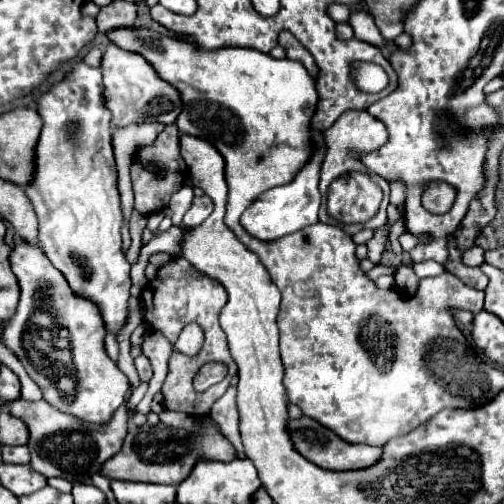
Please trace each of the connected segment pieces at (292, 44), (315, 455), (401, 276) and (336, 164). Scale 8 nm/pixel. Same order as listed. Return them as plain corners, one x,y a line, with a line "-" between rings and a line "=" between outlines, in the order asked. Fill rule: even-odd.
282,31
282,33
280,33
280,41
278,41
278,45
280,45
280,47
284,47
284,51
286,51
286,57
288,57
288,59
300,61
312,77
316,77
316,75
318,75
318,67
316,67
316,63
314,63
314,59
312,59
312,55
310,55
302,45
300,45
300,41
298,41
292,33
=
302,417
298,421
290,421
290,435
292,441
296,445
296,449
312,463
316,463
322,469
330,469
330,471
354,471
354,469
362,469
362,467
372,467
374,463
378,463
378,459
382,459
382,449
372,447
372,445
354,445
348,443
344,439
340,439
334,431
322,427
320,423
316,423
310,417
=
402,265
398,271
396,271
396,285
406,291
406,293
414,293
416,287
418,287
418,277
414,273
414,269
410,265
=
346,111
336,119
336,123
330,129
324,131
324,141
326,141
326,157
322,163
322,183
320,183
322,197
324,193
328,193
332,181
336,181
340,175
352,171
364,173
366,167
362,165
358,155
364,153
366,149
380,149
388,141
388,131
384,123
374,119
366,111

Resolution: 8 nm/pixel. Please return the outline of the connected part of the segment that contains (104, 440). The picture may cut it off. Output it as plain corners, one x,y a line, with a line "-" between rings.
16,399
14,403
8,403
8,409
14,417
20,417
30,429
30,465
46,477
62,477
72,483
90,483
90,477
100,471
102,463
110,459
110,455
116,455
116,451
122,447
122,439
128,431
128,413
124,405
118,407
110,423
82,423
82,419
74,419
72,415
50,407
50,403
46,403
44,399
36,403

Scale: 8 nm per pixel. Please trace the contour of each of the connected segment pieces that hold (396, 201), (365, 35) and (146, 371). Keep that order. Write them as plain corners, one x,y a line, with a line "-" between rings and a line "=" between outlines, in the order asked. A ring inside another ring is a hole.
390,181
390,191
392,191
392,205
402,205
406,199
406,185
402,181
=
358,9
358,11
352,11
350,13
350,25
354,29
354,35
356,39
360,41
366,41
366,43
372,43
376,47
382,47
386,41
382,39
378,27
374,25
374,21
370,19
370,15
364,11
364,9
=
144,353
134,359
134,365
136,365
136,369
138,369
140,379
142,379
142,381
150,381
150,377
152,377
152,365
150,365
150,361
148,361
148,357
146,357

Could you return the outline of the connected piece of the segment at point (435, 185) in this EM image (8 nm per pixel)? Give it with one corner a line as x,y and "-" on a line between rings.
428,181
422,189
422,195
424,195
424,207
430,213
446,213
450,211
456,199
456,189
444,181

